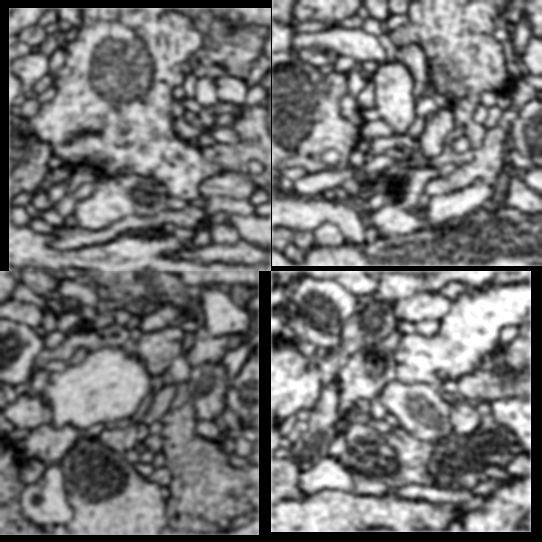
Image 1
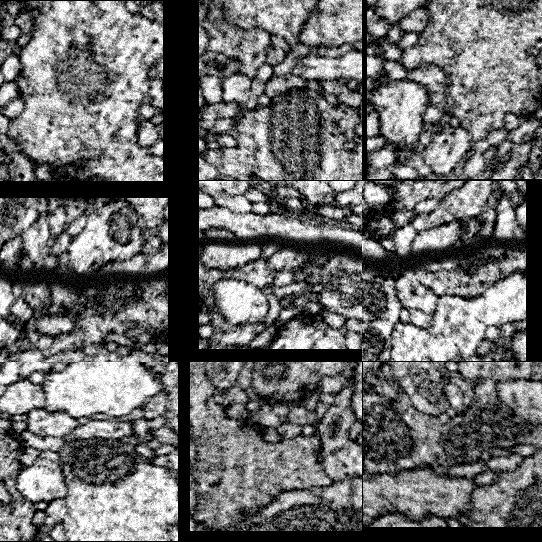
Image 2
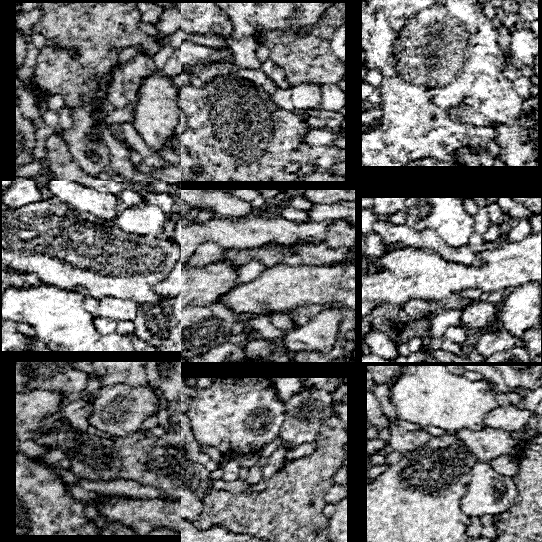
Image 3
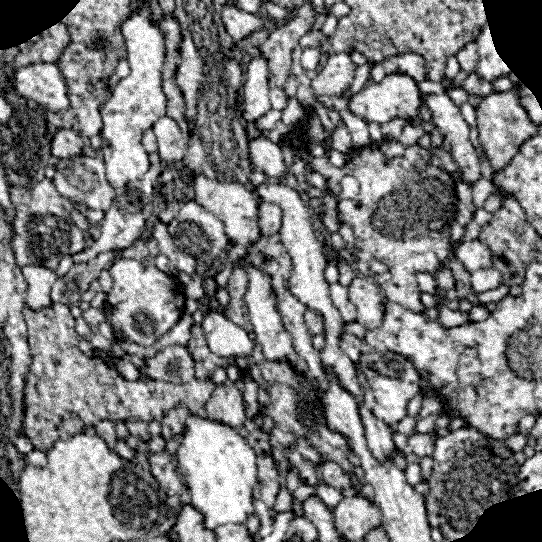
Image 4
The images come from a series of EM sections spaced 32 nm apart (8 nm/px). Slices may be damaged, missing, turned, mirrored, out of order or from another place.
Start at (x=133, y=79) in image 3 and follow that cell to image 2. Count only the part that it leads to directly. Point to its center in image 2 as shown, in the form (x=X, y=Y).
(x=431, y=76)

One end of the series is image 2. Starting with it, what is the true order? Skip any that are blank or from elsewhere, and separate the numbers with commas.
2, 4, 1, 3

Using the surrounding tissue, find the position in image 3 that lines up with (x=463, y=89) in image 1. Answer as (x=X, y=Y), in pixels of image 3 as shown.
(x=82, y=95)

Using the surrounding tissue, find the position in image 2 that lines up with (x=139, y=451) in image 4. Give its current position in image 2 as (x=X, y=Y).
(x=144, y=441)

